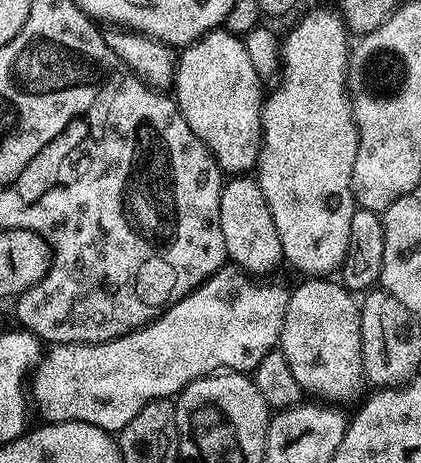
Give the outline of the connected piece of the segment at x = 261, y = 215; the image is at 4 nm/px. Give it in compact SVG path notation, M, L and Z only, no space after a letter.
M237 174L222 183L219 226L223 226L226 257L250 277L268 277L265 276L268 272L275 271L283 264L283 246L279 246L279 230L275 230L275 218L271 218L267 198L263 198L263 190L252 175Z

